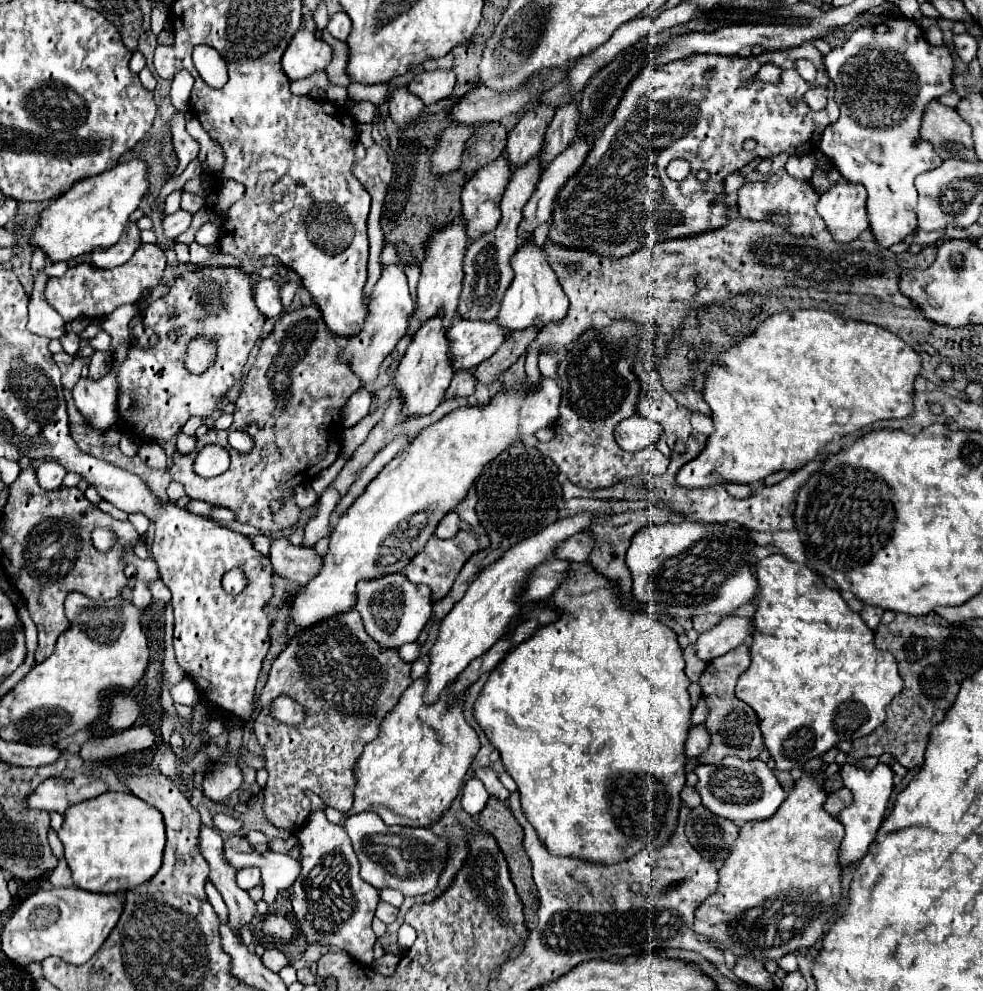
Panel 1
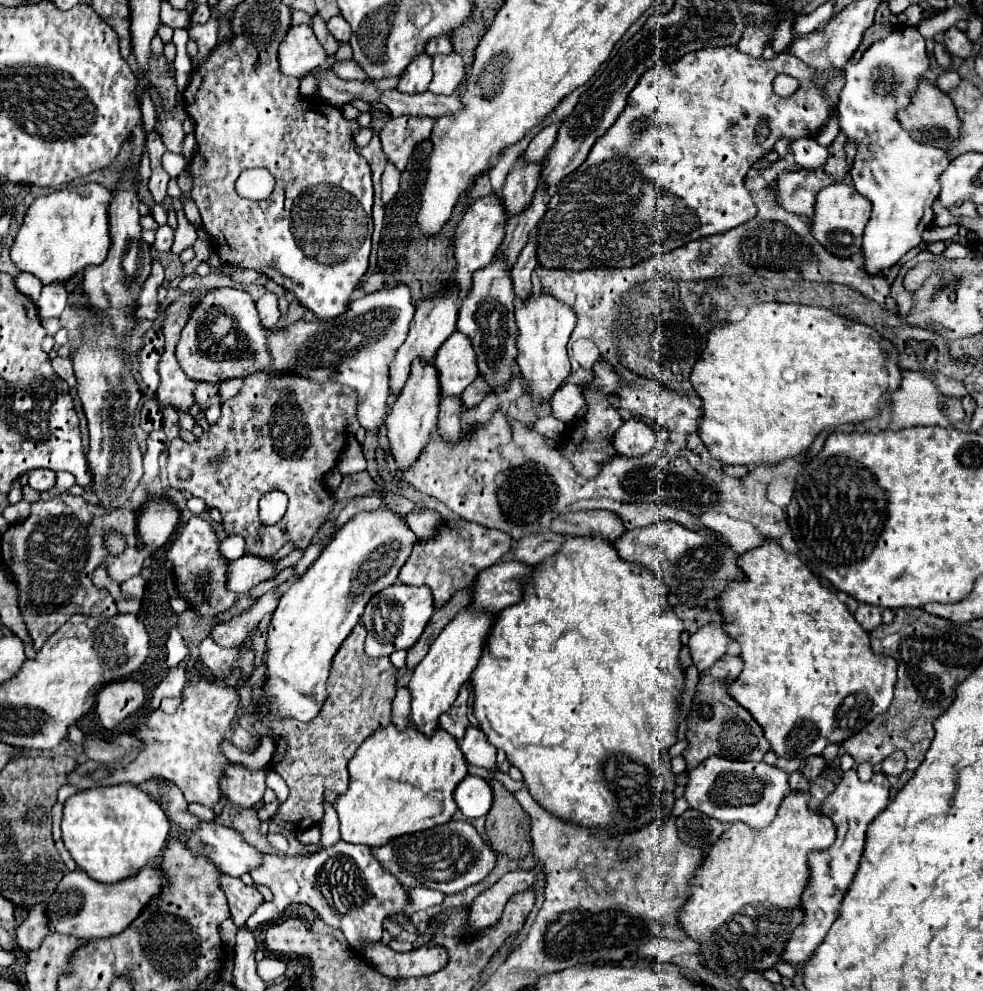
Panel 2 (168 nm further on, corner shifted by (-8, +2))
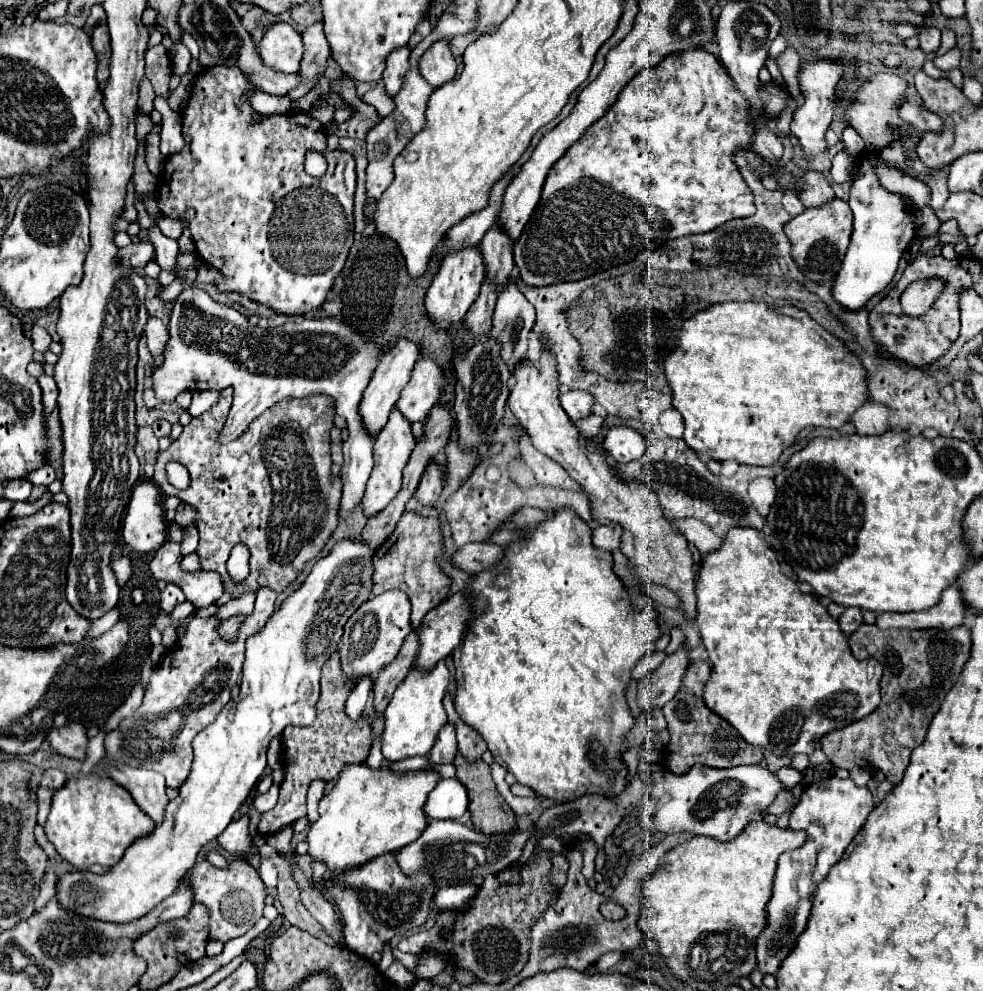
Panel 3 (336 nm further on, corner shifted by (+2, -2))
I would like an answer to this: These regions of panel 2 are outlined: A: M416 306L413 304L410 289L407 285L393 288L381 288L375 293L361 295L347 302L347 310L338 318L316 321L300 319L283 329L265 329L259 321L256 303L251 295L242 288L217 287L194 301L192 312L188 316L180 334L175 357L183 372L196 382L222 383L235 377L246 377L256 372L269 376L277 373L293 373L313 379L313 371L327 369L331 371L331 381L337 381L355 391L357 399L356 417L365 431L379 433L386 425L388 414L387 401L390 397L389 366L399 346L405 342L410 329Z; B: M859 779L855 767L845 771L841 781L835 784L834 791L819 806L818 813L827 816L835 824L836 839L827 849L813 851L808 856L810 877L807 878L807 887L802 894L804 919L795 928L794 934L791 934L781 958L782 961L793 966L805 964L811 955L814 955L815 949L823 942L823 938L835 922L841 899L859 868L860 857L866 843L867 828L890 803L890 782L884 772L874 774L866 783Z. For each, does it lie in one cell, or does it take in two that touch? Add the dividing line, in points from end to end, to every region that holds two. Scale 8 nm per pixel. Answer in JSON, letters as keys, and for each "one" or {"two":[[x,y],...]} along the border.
{"A":"one","B":"one"}

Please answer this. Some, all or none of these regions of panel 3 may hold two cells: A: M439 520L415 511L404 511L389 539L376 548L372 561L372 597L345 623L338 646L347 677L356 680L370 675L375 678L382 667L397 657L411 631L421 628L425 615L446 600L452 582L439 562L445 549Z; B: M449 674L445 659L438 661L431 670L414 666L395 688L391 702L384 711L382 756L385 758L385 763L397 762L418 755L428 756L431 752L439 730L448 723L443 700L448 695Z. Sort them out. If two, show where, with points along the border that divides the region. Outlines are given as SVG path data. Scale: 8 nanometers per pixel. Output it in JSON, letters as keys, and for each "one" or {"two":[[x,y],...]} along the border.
{"A":{"two":[[372,596],[386,590],[397,588],[402,590],[410,601],[409,620],[414,629]]},"B":"one"}

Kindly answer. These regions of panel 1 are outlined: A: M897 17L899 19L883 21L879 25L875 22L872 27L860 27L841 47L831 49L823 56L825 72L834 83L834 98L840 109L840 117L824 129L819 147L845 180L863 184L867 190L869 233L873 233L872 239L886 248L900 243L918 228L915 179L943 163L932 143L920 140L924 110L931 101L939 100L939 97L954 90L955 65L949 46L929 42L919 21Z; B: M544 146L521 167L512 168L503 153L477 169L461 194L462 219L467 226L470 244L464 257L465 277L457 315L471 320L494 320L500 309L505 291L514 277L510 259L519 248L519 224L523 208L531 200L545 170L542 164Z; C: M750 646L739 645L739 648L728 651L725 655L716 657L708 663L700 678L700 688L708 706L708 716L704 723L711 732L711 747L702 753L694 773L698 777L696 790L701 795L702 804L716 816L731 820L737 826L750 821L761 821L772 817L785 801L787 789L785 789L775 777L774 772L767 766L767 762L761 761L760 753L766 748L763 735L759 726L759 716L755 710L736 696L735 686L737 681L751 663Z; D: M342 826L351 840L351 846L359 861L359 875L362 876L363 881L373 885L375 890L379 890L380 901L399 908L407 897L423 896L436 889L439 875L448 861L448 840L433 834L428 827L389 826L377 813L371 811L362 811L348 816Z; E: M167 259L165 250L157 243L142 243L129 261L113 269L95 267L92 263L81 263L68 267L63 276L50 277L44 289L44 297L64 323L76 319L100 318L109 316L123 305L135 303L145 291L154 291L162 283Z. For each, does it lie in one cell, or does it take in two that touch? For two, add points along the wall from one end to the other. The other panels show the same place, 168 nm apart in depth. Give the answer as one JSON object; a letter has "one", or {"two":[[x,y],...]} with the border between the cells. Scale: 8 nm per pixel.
{"A":"one","B":{"two":[[513,169],[500,199],[500,216],[498,221],[492,229],[483,232],[470,242]]},"C":{"two":[[756,758],[744,759],[730,755],[725,756],[716,763],[700,764]]},"D":{"two":[[379,890],[384,887],[394,888],[406,897]]},"E":"one"}

